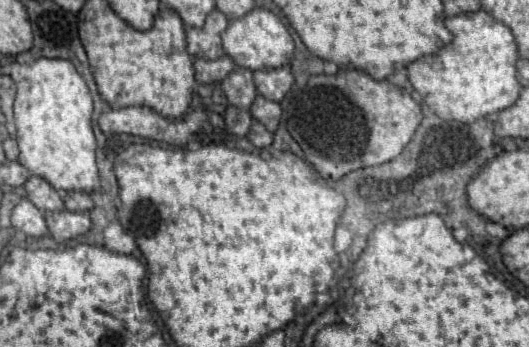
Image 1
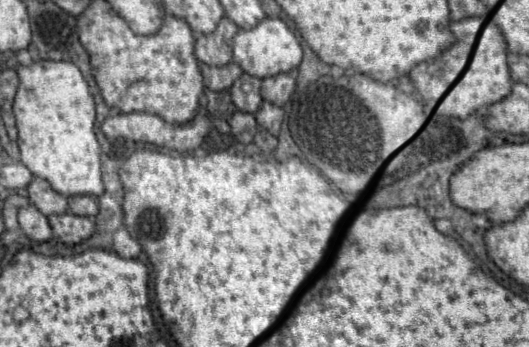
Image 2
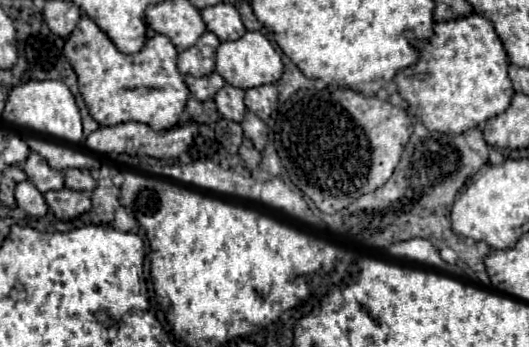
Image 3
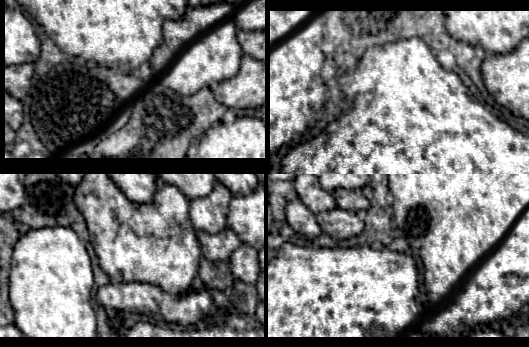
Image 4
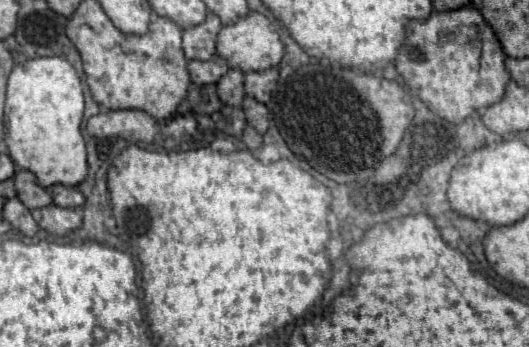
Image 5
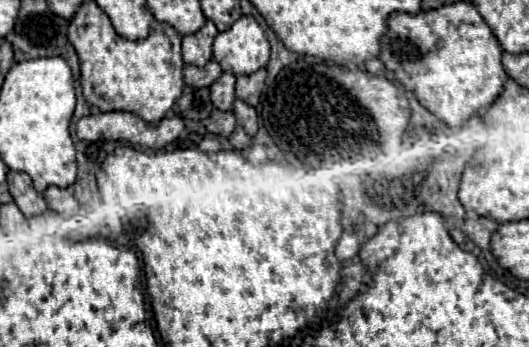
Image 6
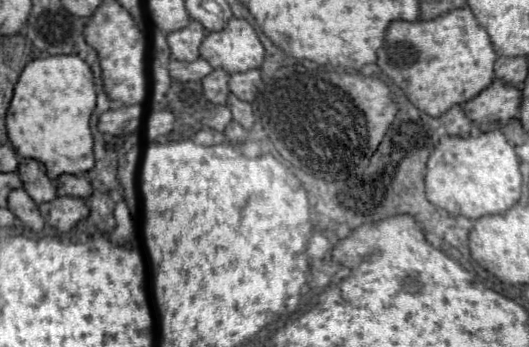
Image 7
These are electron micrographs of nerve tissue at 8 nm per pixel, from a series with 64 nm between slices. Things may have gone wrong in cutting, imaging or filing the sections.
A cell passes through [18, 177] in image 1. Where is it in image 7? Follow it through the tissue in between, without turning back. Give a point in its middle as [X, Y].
[4, 159]

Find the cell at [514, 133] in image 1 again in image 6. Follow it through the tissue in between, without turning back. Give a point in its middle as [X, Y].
[518, 112]

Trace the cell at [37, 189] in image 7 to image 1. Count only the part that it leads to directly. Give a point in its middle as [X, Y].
[41, 193]

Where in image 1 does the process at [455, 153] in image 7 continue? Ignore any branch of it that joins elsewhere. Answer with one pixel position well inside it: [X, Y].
[516, 188]

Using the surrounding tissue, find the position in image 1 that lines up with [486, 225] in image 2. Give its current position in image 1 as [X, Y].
[498, 232]

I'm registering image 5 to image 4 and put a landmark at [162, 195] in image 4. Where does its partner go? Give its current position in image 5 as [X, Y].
[157, 25]

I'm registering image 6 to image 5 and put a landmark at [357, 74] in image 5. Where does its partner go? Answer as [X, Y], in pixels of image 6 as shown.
[344, 71]

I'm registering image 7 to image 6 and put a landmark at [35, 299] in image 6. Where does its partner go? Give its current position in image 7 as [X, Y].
[30, 310]

